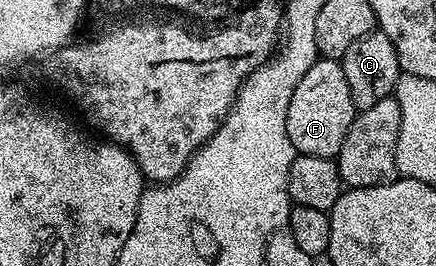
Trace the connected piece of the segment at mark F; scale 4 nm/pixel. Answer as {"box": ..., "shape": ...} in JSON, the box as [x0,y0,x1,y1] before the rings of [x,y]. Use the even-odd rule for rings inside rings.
{"box":[287,59,358,158],"shape":[[[319,59],[311,71],[299,79],[299,87],[295,87],[291,95],[291,107],[287,107],[287,135],[300,155],[336,158],[358,112],[351,99],[351,87],[347,87],[347,75],[343,75],[340,60]]]}

